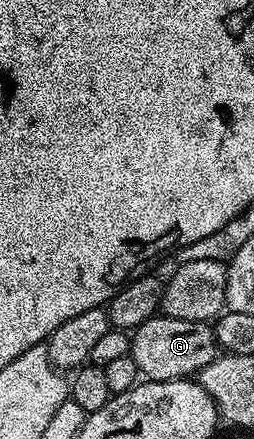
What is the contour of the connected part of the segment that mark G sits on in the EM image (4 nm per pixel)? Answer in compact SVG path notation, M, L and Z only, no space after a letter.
M160 313L131 332L130 354L145 380L157 383L196 377L218 358L216 333L207 322L176 320Z

